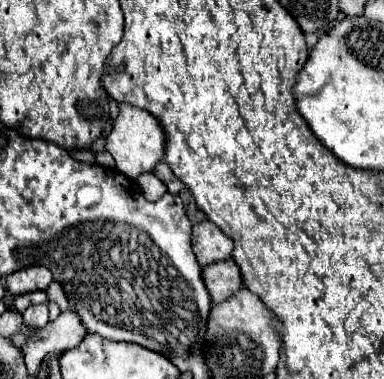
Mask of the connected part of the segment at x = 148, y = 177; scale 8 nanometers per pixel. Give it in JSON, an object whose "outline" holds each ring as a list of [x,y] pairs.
{"outline":[[[146,172],[146,174],[138,176],[136,182],[138,182],[140,190],[142,190],[142,196],[146,200],[150,200],[150,202],[154,202],[154,200],[158,200],[158,198],[162,198],[166,194],[166,186],[152,172]]]}

